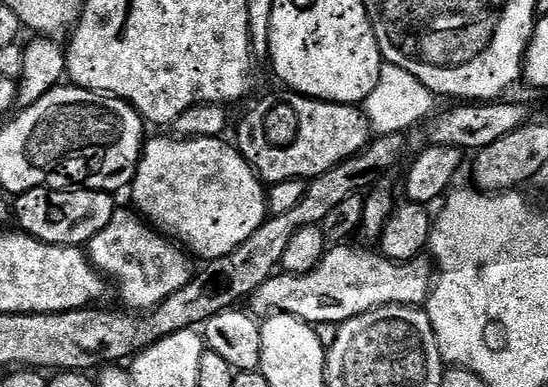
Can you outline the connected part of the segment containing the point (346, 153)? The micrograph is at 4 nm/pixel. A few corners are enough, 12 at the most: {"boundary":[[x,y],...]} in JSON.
{"boundary":[[283,93],[235,146],[265,184],[316,179],[373,138],[351,103]]}

